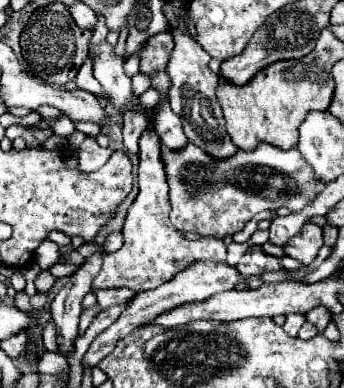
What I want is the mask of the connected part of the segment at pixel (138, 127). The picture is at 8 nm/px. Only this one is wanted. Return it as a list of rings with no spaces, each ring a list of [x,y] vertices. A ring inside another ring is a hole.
[[[124,113],[124,145],[130,153],[138,153],[138,139],[144,133],[144,129],[148,127],[146,117],[142,117],[142,113]]]

